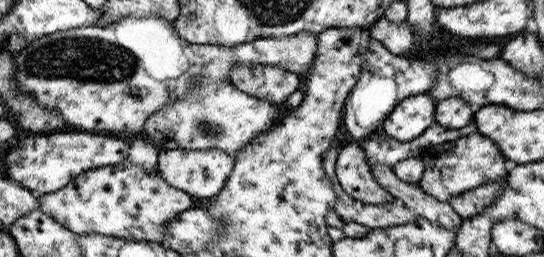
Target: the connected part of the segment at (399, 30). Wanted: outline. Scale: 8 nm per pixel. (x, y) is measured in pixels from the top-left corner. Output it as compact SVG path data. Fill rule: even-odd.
M380 17L374 27L369 29L369 37L373 40L381 41L381 44L390 51L390 53L400 56L405 51L413 48L413 39L410 37L412 31L407 24L394 25L389 23L385 17Z

